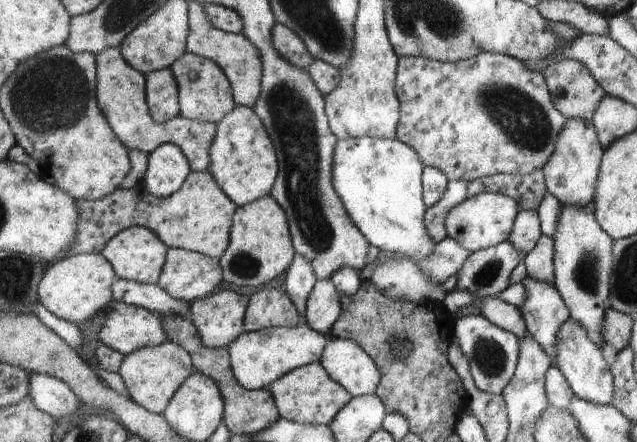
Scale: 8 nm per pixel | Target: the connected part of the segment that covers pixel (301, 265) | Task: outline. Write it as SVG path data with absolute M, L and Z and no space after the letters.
M295 254L293 264L287 268L284 277L287 293L290 294L294 304L298 306L302 323L306 321L307 302L311 292L314 291L315 284L319 281L315 275L314 267L303 257Z

